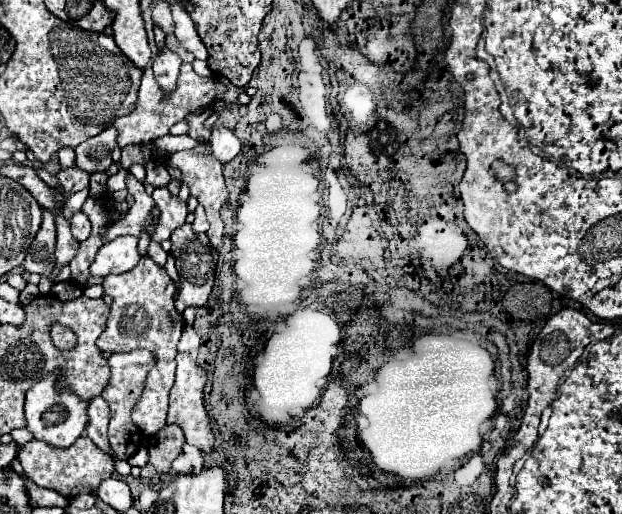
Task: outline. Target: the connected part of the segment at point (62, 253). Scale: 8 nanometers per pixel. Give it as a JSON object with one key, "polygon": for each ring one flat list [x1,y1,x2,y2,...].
{"polygon":[[57,214,55,218,57,222,57,250,55,250,55,258,57,258,57,268,61,268,63,264,67,264,75,252,79,242,73,238,71,228,69,228,69,220,63,218,63,214]]}

